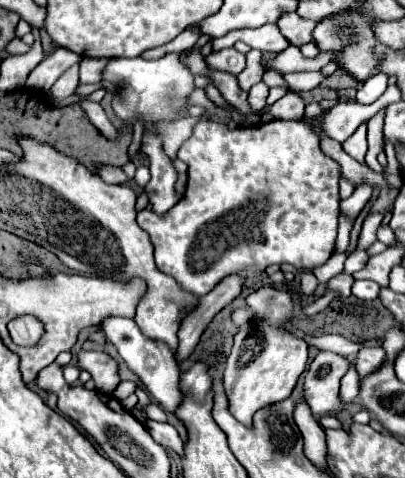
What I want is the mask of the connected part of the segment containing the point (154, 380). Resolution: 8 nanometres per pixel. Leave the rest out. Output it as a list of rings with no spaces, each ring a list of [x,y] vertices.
[[[108,316],[98,328],[116,346],[120,358],[128,364],[128,368],[142,380],[142,384],[148,390],[148,394],[152,396],[152,400],[156,400],[166,412],[174,412],[182,402],[182,394],[178,390],[180,370],[174,362],[174,354],[170,352],[170,348],[166,348],[166,344],[160,344],[160,340],[150,340],[150,338],[142,336],[142,332],[134,324],[134,320],[128,320],[128,318]]]

